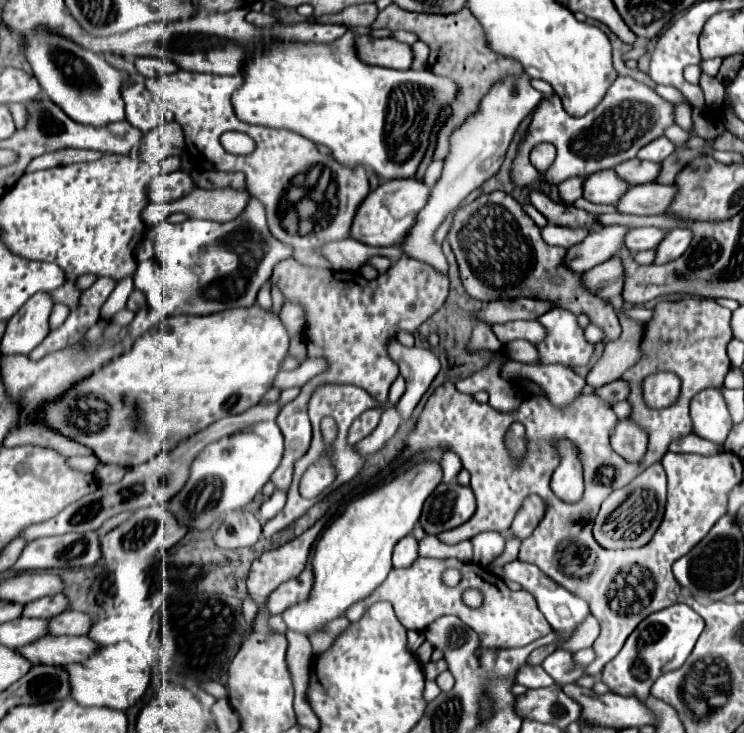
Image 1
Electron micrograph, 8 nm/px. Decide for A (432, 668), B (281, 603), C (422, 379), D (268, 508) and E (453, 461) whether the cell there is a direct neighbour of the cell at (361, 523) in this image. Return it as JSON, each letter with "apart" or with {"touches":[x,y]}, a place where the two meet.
{"A":"apart","B":{"touches":[309,594]},"C":"apart","D":"apart","E":{"touches":[442,471]}}

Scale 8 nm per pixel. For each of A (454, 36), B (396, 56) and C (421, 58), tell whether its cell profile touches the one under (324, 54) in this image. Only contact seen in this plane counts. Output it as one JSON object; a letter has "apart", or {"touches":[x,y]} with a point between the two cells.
{"A":{"touches":[447,78]},"B":{"touches":[374,65]},"C":{"touches":[418,69]}}

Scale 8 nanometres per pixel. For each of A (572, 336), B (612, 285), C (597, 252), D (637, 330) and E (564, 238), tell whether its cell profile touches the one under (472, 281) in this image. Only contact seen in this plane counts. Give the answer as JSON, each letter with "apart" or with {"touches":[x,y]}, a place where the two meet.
{"A":{"touches":[566,310]},"B":{"touches":[590,291]},"C":{"touches":[567,266]},"D":{"touches":[620,328]},"E":{"touches":[548,243]}}

